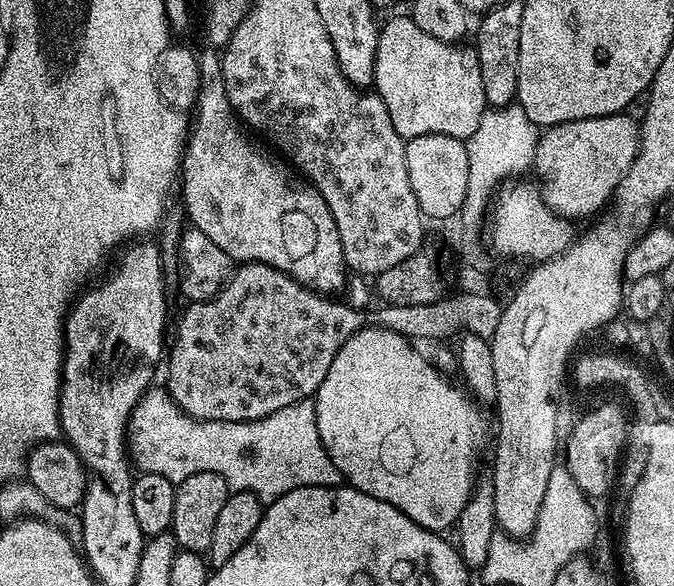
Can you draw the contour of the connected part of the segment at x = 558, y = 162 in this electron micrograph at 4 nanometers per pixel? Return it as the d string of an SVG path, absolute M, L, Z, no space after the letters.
M623 113L552 125L541 133L532 167L540 196L561 219L601 211L633 164L639 146L639 125Z

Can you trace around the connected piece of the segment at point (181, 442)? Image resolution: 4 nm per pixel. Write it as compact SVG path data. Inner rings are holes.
M156 387L145 391L128 417L126 444L132 451L131 463L140 472L162 474L162 478L174 485L182 483L195 472L213 472L223 476L232 492L252 492L261 502L274 501L289 490L335 488L341 483L338 466L334 466L320 441L316 429L316 408L311 399L282 406L282 410L274 410L261 420L195 420L172 401L167 387Z

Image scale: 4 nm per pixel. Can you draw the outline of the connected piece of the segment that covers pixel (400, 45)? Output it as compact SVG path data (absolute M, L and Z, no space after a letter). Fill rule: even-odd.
M411 15L396 16L393 20L383 21L380 29L380 37L378 38L378 46L376 47L376 78L374 81L374 92L382 98L382 102L386 102L386 110L390 110L390 122L394 122L394 130L398 130L398 134L406 142L418 138L422 134L446 134L450 138L458 138L467 142L470 134L474 134L474 130L478 130L478 122L482 122L482 114L485 108L489 107L486 98L486 90L482 90L482 70L478 66L478 58L475 51L471 47L460 48L459 43L449 42L447 40L439 40L430 34L426 34L422 30L418 30L418 26L414 26Z

